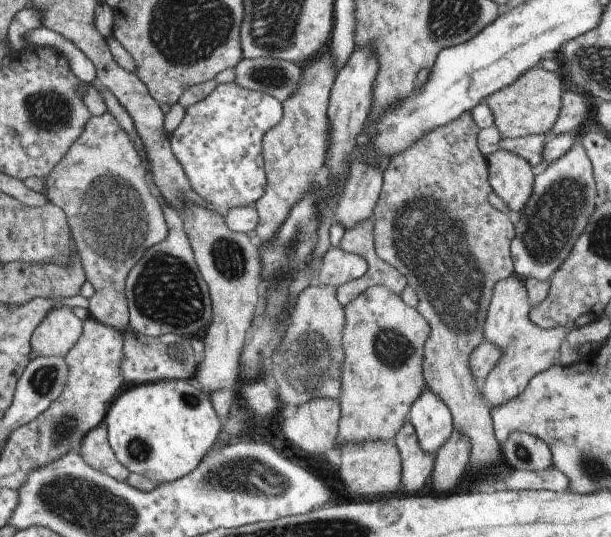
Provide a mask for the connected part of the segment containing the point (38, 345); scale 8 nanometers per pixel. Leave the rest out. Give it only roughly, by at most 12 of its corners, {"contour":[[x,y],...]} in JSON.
{"contour":[[56,305],[36,325],[36,356],[66,356],[82,323]]}

